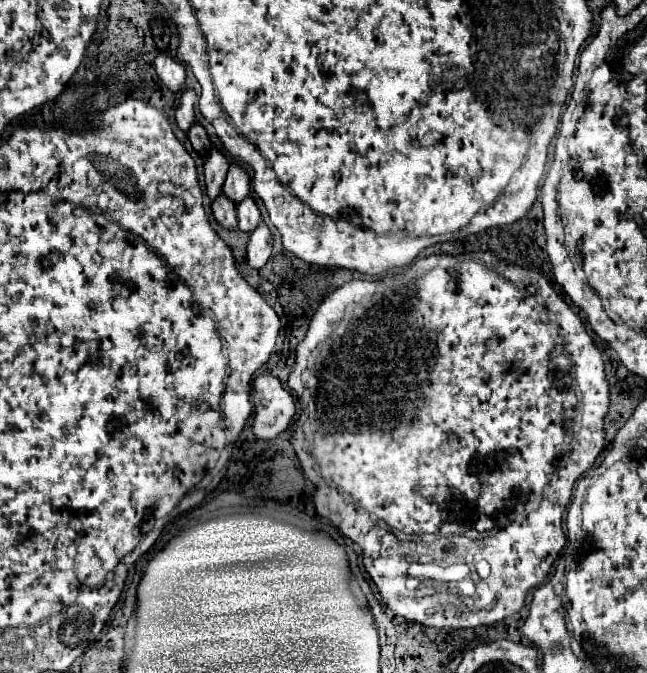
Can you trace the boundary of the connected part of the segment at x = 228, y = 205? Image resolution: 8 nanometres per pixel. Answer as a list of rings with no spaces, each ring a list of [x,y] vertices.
[[[220,194],[212,202],[212,212],[224,228],[236,228],[236,222],[238,222],[236,220],[236,204],[226,194]]]

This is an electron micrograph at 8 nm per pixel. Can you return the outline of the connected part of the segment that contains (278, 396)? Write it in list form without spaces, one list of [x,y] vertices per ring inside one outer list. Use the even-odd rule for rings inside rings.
[[[274,374],[258,376],[252,384],[252,396],[254,396],[252,432],[256,438],[272,440],[292,424],[292,418],[296,414],[294,398]]]

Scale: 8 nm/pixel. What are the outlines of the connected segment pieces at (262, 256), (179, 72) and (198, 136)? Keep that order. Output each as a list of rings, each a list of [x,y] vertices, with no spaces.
[[[260,222],[256,226],[256,230],[252,230],[250,234],[250,242],[248,242],[248,264],[254,268],[262,268],[268,260],[268,244],[272,242],[272,232],[266,226],[266,222]]]
[[[162,52],[158,54],[158,58],[154,60],[156,66],[156,74],[160,76],[160,80],[170,88],[170,90],[180,90],[184,84],[184,76],[186,76],[186,66],[178,60],[174,60],[170,56],[170,52]]]
[[[194,122],[194,124],[192,124],[192,130],[188,130],[188,138],[190,138],[194,150],[196,150],[200,156],[206,156],[208,148],[210,148],[210,138],[208,138],[208,134],[206,134],[206,128],[204,128],[202,124]]]

